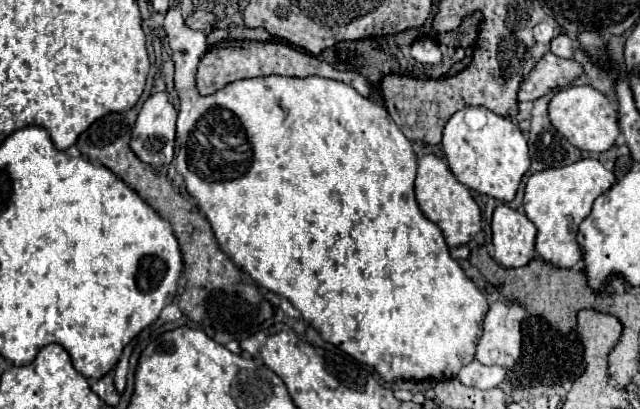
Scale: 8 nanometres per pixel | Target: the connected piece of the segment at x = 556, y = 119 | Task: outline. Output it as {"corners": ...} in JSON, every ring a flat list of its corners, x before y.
{"corners":[[584,85,584,87,568,87,558,91,548,109,550,121,574,147,582,151,594,151,594,153,604,153,614,147,616,139,622,135,620,125,618,125,618,107,598,89]]}

